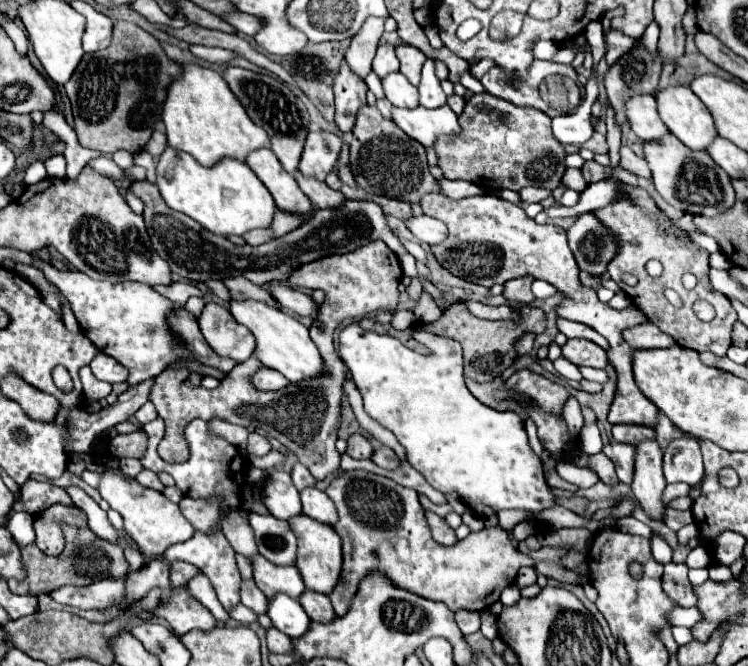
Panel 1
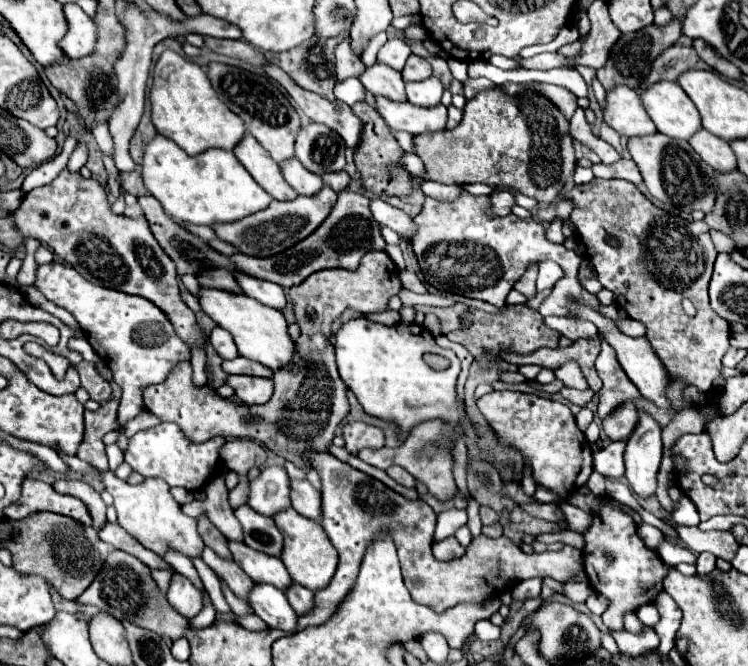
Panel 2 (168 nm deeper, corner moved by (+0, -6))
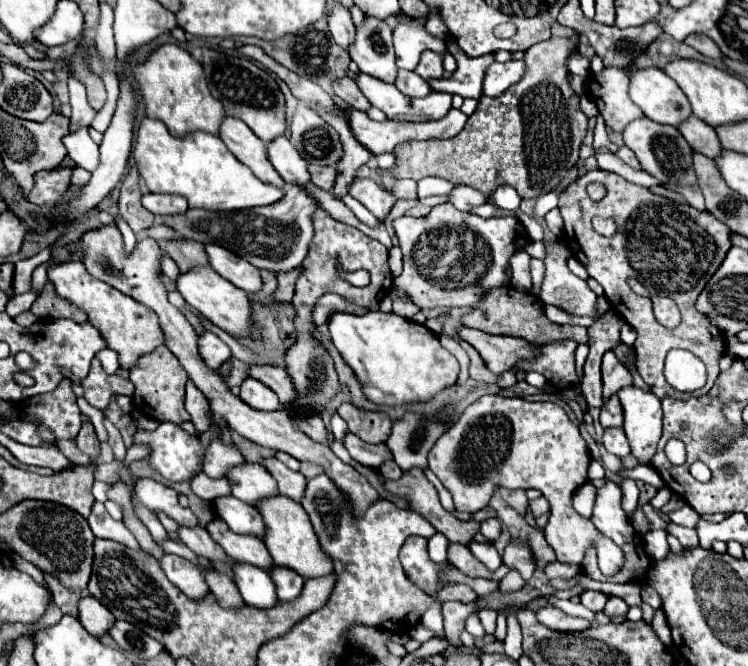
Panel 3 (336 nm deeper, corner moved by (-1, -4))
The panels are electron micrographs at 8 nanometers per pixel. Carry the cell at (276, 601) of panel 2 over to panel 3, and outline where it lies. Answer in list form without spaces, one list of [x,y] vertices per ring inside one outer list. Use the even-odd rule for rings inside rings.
[[[235,564],[235,584],[245,600],[245,604],[255,606],[259,610],[271,610],[277,606],[277,590],[271,576],[255,566]]]

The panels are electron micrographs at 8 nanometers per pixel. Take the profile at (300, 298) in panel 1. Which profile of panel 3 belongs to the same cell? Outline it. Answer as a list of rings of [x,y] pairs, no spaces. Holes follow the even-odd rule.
[[[205,246],[207,256],[209,256],[209,264],[211,268],[221,274],[225,280],[229,280],[231,284],[235,284],[237,288],[249,292],[249,294],[257,294],[263,290],[263,280],[259,276],[259,268],[251,266],[247,260],[231,254],[229,250],[221,248],[221,246]]]

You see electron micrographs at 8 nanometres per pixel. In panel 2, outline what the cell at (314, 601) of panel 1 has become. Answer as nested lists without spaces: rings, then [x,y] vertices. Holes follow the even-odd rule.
[[[296,582],[290,584],[290,588],[286,588],[284,594],[286,594],[290,606],[294,608],[294,612],[298,616],[308,614],[312,610],[312,606],[314,606],[314,592],[304,588],[304,586],[300,586],[300,584],[296,584]]]

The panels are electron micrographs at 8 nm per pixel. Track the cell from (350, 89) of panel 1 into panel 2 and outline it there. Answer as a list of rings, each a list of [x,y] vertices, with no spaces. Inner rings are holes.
[[[346,36],[336,46],[336,80],[344,80],[350,76],[360,76],[366,66],[362,64],[360,56],[354,56],[354,50],[350,48],[350,36]]]

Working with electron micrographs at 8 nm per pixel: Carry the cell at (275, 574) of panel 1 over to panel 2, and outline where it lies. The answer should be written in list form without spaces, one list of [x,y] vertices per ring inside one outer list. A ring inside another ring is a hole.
[[[228,540],[228,548],[232,552],[234,562],[254,582],[266,582],[266,584],[272,584],[280,590],[286,590],[292,584],[292,578],[280,558],[266,556],[264,552],[254,552],[244,542],[234,542],[234,540]]]

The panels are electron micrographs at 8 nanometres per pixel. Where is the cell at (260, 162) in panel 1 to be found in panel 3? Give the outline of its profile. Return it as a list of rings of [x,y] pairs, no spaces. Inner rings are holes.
[[[225,116],[219,138],[233,152],[233,156],[251,168],[251,172],[265,184],[285,188],[283,178],[275,172],[267,158],[267,144],[259,140],[241,120]]]

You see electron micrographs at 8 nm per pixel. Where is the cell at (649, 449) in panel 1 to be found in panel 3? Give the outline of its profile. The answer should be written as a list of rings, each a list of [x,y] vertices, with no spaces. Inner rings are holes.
[[[635,386],[619,390],[617,396],[623,404],[623,428],[631,444],[631,454],[639,464],[651,464],[661,438],[661,400]]]

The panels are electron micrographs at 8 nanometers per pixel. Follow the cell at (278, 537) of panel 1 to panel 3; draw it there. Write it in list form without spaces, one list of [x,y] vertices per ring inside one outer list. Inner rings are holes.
[[[223,496],[215,500],[215,512],[229,528],[237,534],[251,534],[255,538],[265,538],[265,522],[255,506],[243,504],[235,496]]]

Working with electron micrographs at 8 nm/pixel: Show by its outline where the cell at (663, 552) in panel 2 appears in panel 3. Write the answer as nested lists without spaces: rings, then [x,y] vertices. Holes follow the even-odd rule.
[[[649,530],[645,536],[643,536],[643,546],[645,546],[645,552],[655,558],[655,560],[663,560],[671,548],[669,548],[669,542],[667,542],[667,530]]]

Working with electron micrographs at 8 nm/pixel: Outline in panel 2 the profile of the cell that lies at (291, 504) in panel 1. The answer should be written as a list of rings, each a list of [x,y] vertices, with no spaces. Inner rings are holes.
[[[268,466],[258,478],[248,482],[246,504],[264,516],[274,516],[280,510],[290,508],[288,474],[282,466]]]

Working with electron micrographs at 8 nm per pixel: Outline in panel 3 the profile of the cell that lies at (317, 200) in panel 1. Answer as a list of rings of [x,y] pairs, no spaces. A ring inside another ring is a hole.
[[[283,136],[275,142],[267,144],[267,156],[273,168],[281,174],[281,178],[287,184],[309,184],[311,174],[307,170],[307,162],[301,158],[301,154],[293,148],[293,144]]]

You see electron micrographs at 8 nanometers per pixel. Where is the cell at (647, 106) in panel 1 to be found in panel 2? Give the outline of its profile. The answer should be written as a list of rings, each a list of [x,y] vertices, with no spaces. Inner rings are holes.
[[[624,84],[614,86],[606,94],[606,104],[602,112],[604,112],[604,122],[612,126],[618,134],[624,134],[628,138],[656,132],[654,122],[642,108],[640,96],[636,94],[636,90],[626,88]]]

